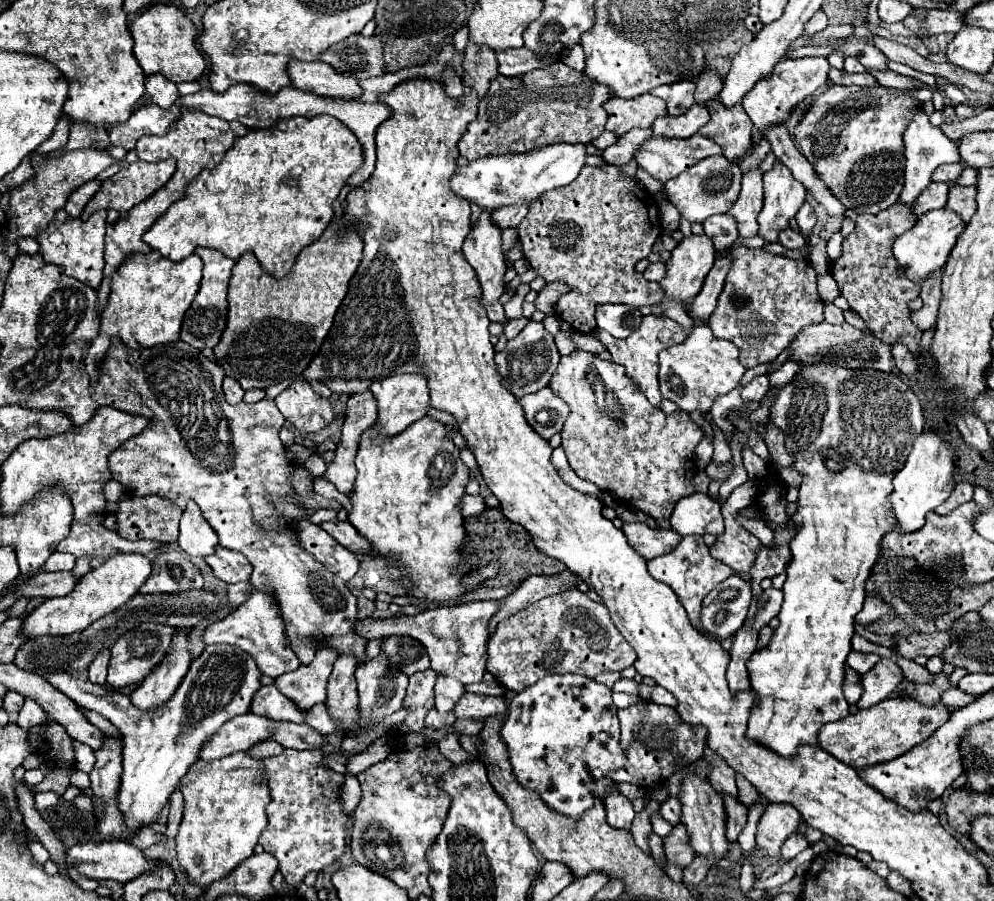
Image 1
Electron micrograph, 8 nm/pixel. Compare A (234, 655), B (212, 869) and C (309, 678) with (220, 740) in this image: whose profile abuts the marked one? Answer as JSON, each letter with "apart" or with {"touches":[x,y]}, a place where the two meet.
{"A":{"touches":[219,728]},"B":{"touches":[221,757]},"C":"apart"}

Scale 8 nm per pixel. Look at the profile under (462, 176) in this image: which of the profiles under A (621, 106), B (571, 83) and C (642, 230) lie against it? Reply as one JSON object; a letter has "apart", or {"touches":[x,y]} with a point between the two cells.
{"A":"apart","B":{"touches":[527,150]},"C":{"touches":[558,187]}}

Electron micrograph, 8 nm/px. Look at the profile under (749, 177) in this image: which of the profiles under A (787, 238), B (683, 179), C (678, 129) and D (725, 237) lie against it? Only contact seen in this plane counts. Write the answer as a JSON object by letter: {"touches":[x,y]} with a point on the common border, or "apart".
{"A":"apart","B":{"touches":[739,193]},"C":"apart","D":{"touches":[737,222]}}

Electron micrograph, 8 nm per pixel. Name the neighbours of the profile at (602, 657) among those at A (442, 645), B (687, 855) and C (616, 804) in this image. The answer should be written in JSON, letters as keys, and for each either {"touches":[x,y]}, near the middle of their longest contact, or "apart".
{"A":{"touches":[486,653]},"B":"apart","C":"apart"}

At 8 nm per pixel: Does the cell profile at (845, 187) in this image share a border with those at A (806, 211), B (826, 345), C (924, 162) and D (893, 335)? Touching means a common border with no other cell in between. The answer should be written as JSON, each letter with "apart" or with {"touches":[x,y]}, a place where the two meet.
{"A":"apart","B":"apart","C":{"touches":[904,150]},"D":{"touches":[878,212]}}

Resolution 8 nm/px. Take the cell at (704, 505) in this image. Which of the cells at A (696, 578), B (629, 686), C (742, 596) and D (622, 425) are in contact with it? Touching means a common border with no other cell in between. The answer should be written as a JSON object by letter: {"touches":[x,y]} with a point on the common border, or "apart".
{"A":{"touches":[692,535]},"B":"apart","C":"apart","D":{"touches":[677,502]}}

